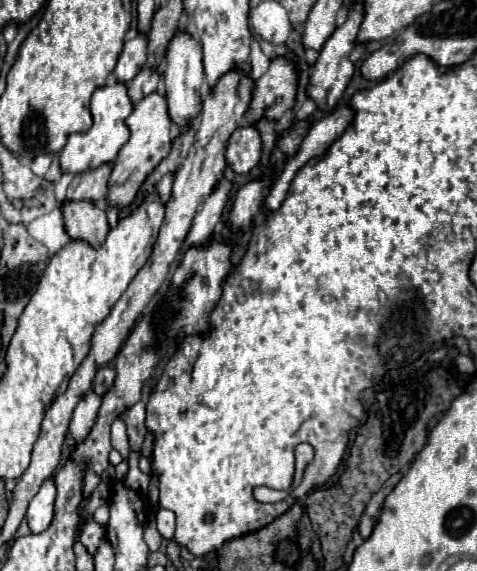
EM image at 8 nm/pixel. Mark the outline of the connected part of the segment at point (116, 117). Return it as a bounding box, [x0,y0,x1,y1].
[60,82,134,174]

